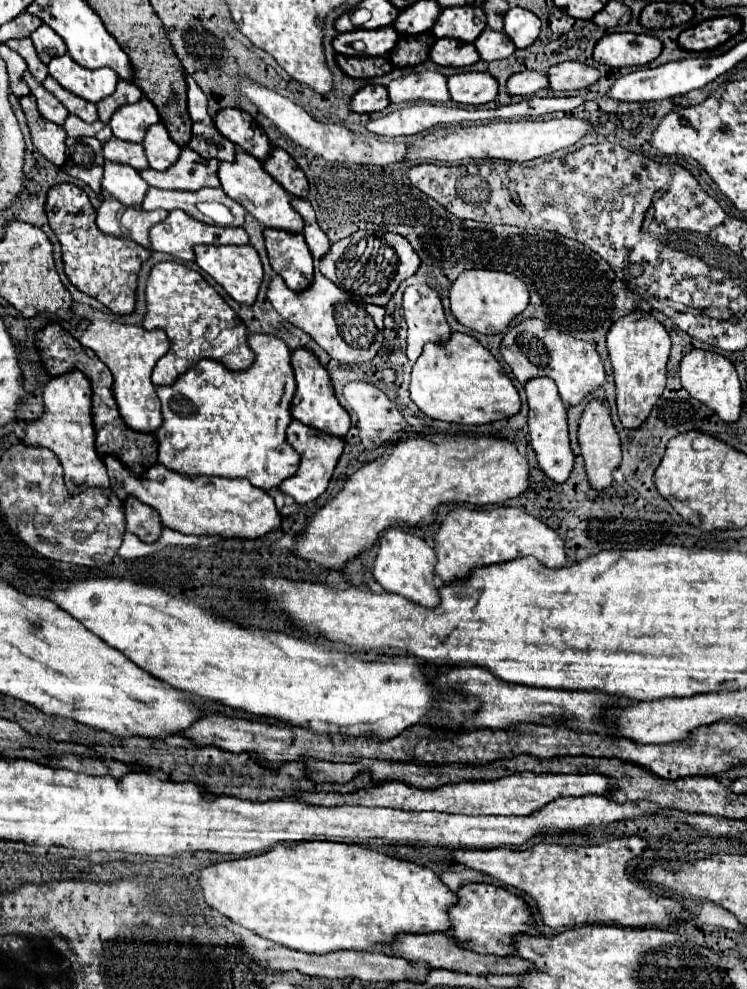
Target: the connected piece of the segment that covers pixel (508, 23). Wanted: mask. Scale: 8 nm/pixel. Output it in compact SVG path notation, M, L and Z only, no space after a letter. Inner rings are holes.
M510 8L504 14L504 32L516 48L528 48L540 34L540 20L524 8Z

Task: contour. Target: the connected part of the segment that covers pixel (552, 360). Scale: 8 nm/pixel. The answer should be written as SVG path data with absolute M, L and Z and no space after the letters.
M528 318L514 324L502 338L500 352L504 362L512 368L516 380L522 384L536 376L552 378L566 406L578 404L586 394L594 392L598 386L606 382L602 358L590 342L566 336L538 318Z

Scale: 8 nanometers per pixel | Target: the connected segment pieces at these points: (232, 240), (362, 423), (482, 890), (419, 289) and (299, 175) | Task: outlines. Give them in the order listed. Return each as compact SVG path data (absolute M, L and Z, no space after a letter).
M172 210L166 220L162 220L160 224L156 224L150 230L150 242L152 242L152 250L172 254L180 260L194 260L194 246L198 246L198 244L238 244L238 246L242 246L242 244L248 244L248 234L242 228L208 226L208 224L194 220L192 216L188 216L182 210Z
M352 380L344 384L342 392L358 416L358 428L364 446L382 446L392 440L394 432L408 426L396 404L374 384Z
M466 884L456 892L458 902L448 910L450 916L450 934L456 944L464 950L472 950L478 954L496 954L506 956L512 954L512 936L520 932L534 932L530 920L530 912L524 900L504 888L494 884Z
M408 286L404 290L404 318L408 324L406 354L412 362L422 354L426 342L438 342L450 334L442 300L430 286Z
M274 148L270 158L264 162L264 170L290 194L296 198L308 196L308 180L298 164L282 148Z

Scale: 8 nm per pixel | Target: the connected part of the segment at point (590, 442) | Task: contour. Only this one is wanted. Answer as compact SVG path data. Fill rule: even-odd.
M594 398L584 408L582 418L580 418L580 428L578 428L578 442L580 442L580 448L582 448L584 462L586 462L586 472L588 472L590 484L596 490L608 488L612 484L612 470L620 464L622 454L620 454L620 438L618 438L614 424L612 424L610 410L602 400Z

